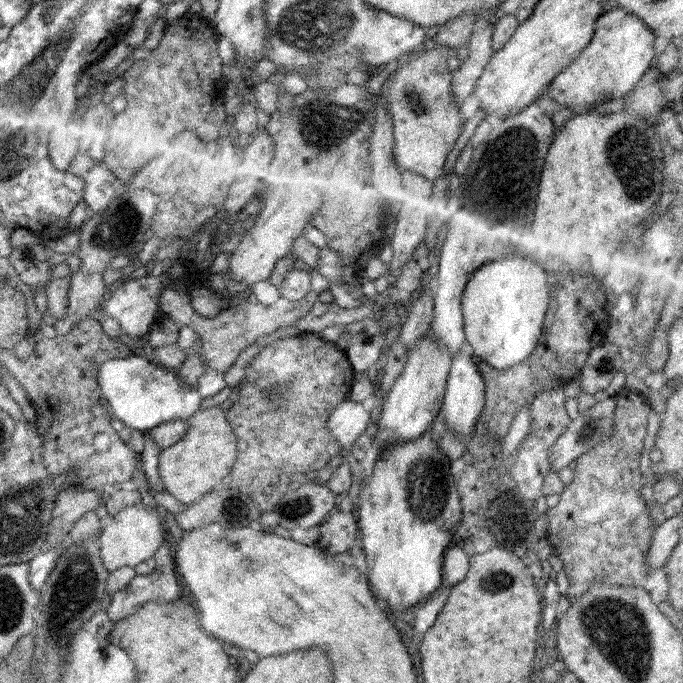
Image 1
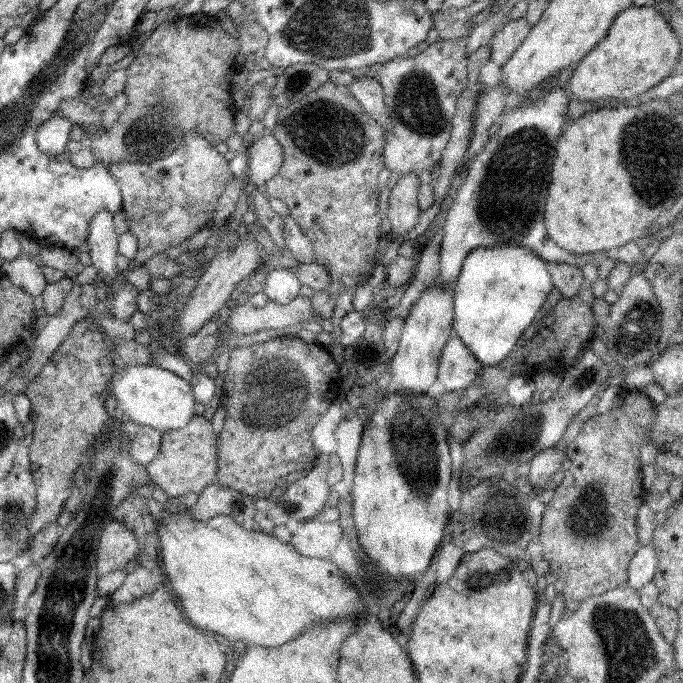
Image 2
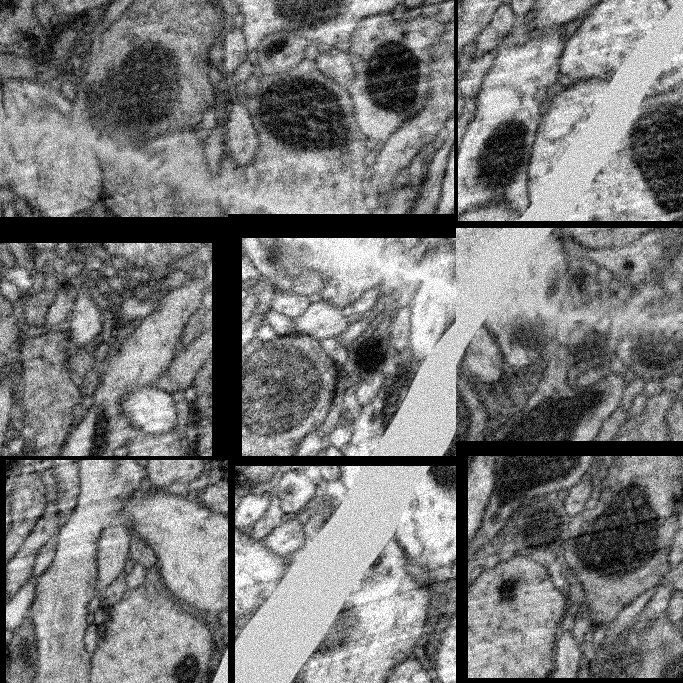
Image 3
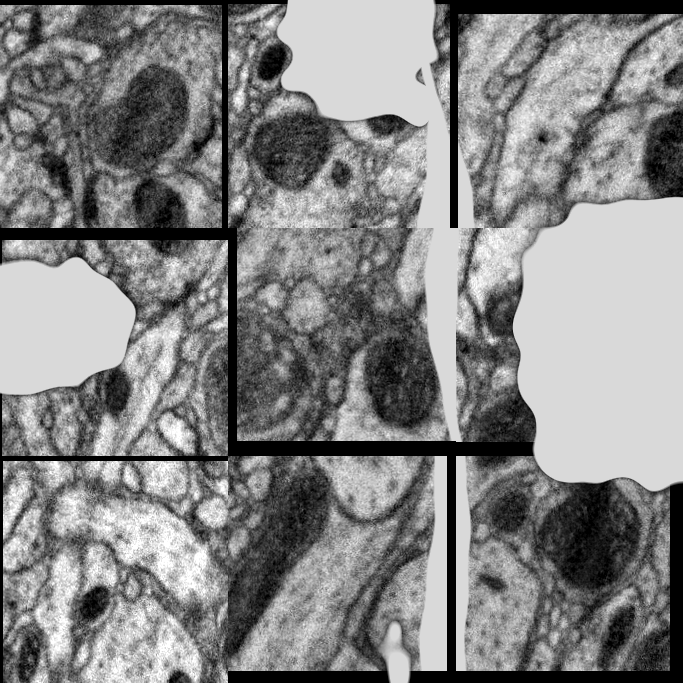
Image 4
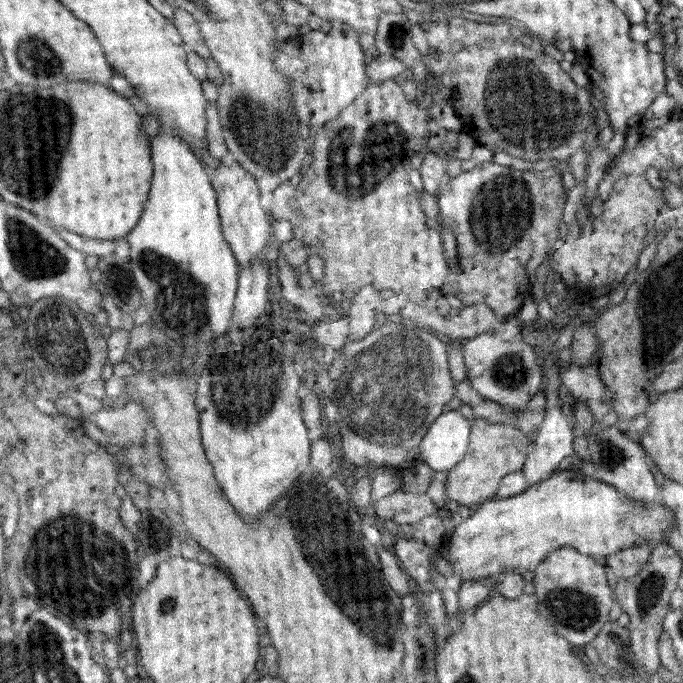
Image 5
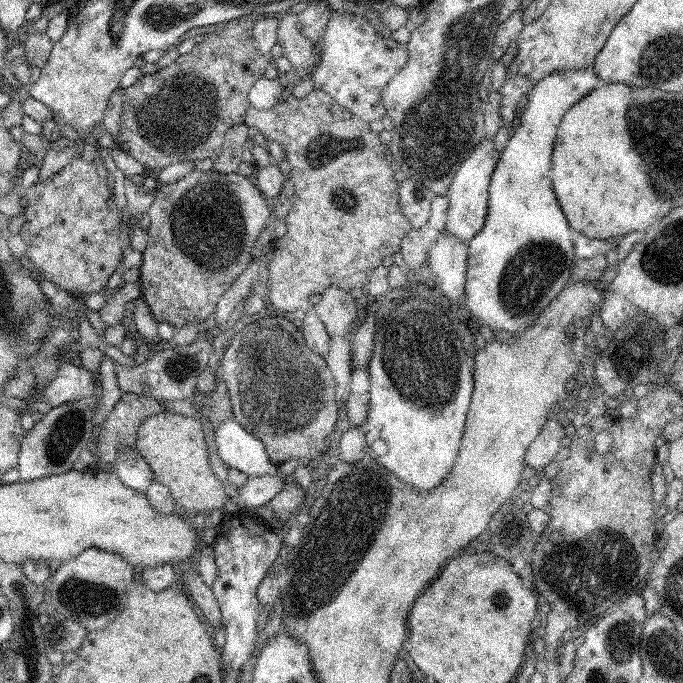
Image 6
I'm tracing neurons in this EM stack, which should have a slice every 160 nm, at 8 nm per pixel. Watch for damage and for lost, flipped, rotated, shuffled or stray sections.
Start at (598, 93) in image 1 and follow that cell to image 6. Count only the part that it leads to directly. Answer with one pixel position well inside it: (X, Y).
(660, 43)

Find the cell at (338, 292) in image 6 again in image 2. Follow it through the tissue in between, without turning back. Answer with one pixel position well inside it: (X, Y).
(243, 319)

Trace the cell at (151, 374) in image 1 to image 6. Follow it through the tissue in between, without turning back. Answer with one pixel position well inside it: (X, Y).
(237, 449)

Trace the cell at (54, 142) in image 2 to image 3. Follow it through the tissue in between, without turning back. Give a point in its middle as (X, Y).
(19, 97)

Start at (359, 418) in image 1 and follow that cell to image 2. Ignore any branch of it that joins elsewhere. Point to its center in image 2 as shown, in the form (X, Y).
(323, 436)

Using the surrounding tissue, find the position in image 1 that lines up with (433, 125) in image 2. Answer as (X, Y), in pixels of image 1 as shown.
(424, 123)

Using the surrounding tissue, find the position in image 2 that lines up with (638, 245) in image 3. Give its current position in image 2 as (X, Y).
(627, 249)

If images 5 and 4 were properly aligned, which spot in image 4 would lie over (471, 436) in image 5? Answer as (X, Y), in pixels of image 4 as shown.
(169, 444)

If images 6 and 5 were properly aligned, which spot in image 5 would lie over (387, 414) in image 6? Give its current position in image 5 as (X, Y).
(278, 419)

